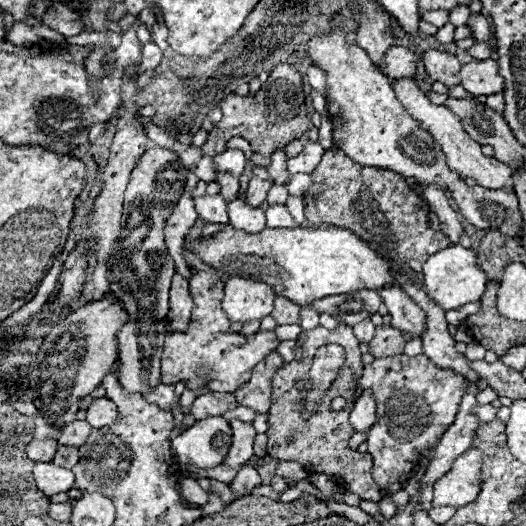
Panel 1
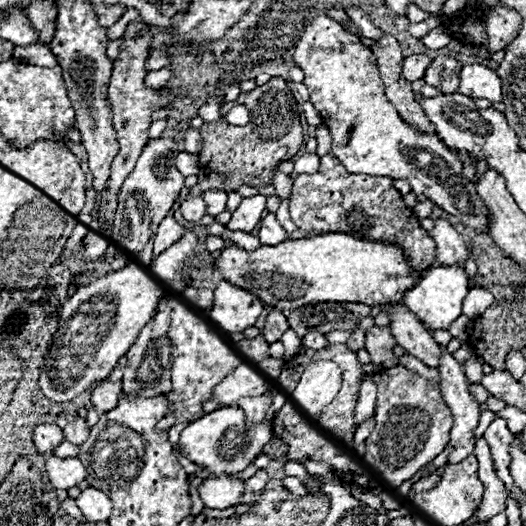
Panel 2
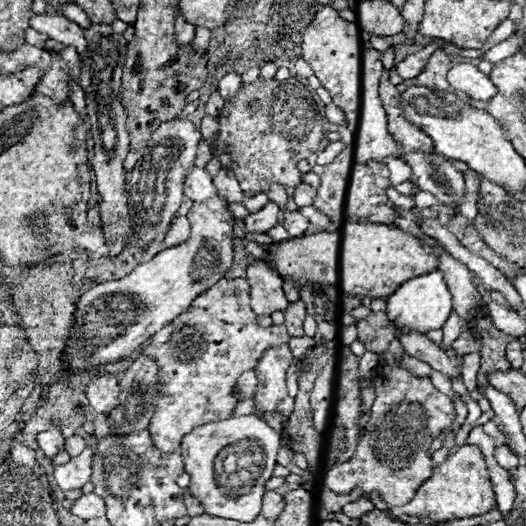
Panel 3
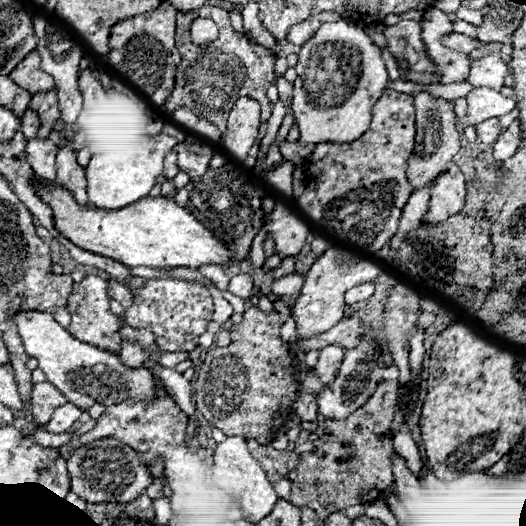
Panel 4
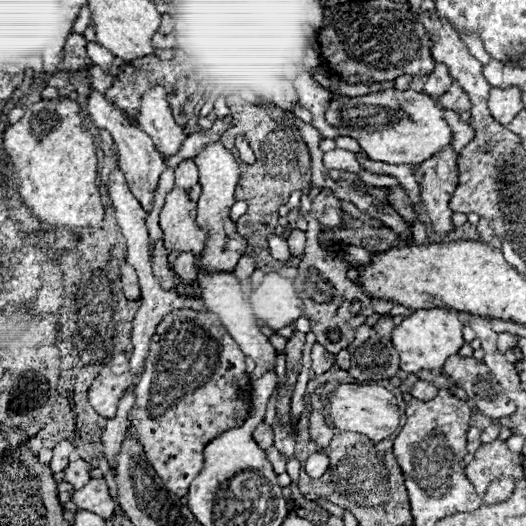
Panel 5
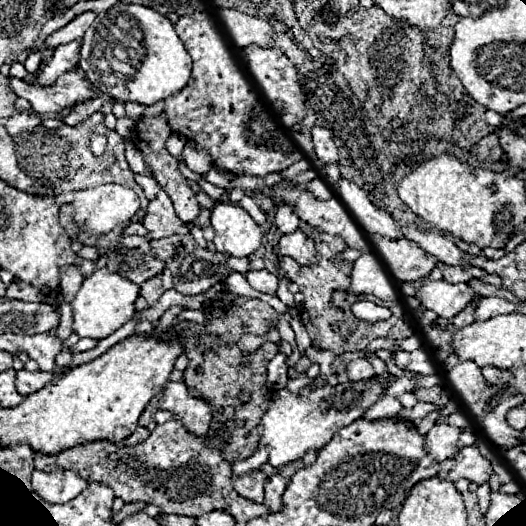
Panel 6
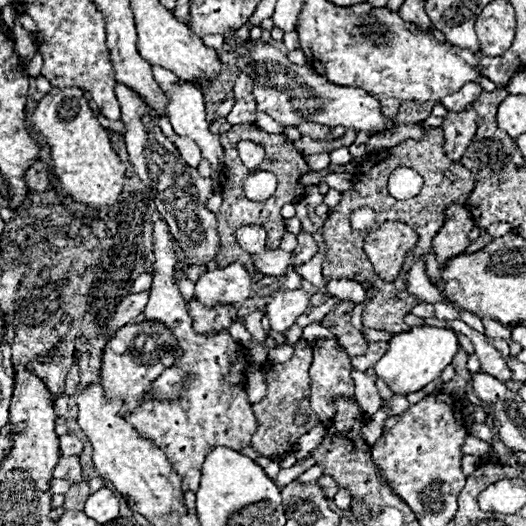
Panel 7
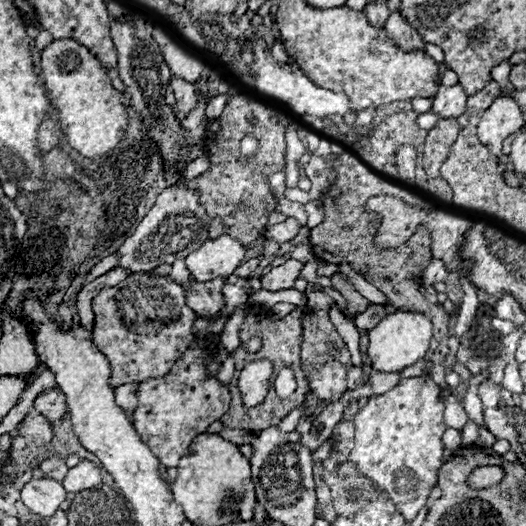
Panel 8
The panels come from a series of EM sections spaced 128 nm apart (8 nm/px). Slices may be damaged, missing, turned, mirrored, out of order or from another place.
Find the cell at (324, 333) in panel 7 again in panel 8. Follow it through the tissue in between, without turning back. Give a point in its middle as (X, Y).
(344, 327)

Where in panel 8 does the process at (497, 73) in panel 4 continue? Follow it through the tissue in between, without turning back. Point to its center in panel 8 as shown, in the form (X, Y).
(43, 497)

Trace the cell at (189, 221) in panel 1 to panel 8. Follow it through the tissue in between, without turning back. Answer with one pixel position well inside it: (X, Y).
(222, 256)

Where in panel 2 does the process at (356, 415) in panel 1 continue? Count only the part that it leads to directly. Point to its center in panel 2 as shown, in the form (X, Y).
(365, 409)

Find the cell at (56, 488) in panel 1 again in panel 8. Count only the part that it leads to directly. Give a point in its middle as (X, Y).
(87, 474)

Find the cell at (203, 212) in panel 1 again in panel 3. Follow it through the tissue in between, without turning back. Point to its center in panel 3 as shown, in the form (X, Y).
(199, 187)

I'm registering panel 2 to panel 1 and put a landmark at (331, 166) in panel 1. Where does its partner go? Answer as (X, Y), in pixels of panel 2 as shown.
(325, 174)

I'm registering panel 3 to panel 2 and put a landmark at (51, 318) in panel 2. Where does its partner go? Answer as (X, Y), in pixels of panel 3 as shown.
(50, 328)

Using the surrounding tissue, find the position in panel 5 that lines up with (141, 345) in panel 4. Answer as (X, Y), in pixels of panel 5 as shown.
(377, 162)

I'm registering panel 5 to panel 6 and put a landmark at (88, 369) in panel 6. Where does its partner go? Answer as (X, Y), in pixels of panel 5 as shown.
(477, 307)

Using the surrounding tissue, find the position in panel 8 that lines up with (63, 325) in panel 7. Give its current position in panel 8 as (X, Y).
(49, 291)

